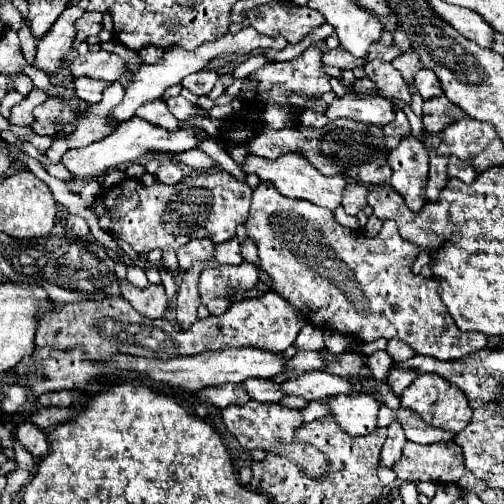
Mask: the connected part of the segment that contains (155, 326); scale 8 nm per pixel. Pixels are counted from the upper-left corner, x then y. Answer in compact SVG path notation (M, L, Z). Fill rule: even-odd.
M275 291L263 297L233 303L223 315L195 321L187 331L175 331L167 319L149 319L137 313L123 297L105 297L103 301L81 301L55 307L39 321L37 347L75 349L79 347L89 361L105 361L113 353L129 353L135 357L179 357L215 351L223 347L257 347L269 351L285 351L291 347L305 325L305 317Z

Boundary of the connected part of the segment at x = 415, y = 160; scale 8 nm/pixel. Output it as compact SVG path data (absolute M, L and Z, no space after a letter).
M405 137L389 151L387 161L393 169L391 187L405 199L411 211L419 211L425 203L425 181L429 171L429 155L419 139Z

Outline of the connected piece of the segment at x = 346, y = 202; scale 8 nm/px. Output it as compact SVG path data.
M349 183L343 191L343 209L349 215L357 215L367 205L367 187L361 183Z

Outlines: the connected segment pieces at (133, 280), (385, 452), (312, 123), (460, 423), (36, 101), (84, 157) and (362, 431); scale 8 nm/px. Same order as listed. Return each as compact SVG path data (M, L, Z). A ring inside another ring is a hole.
M135 265L127 267L127 281L129 281L131 285L139 287L139 289L149 287L149 281L147 281L147 277L145 277L145 271L143 271L141 267L135 267Z
M393 423L389 427L389 437L381 449L381 459L379 459L379 479L383 485L393 485L397 481L397 475L391 471L391 467L401 459L405 441L407 439L401 425Z
M305 109L305 111L301 113L299 123L305 125L305 127L325 127L325 125L329 123L329 119L327 119L325 115L321 115L321 113L315 113L315 111L311 111L311 109Z
M425 373L425 375L419 375L401 395L401 405L407 407L407 409L413 409L417 411L425 423L429 425L435 425L435 427L441 427L441 429L449 429L449 431L461 431L469 425L469 419L471 419L471 407L469 407L469 401L465 397L465 393L451 385L449 381L445 381L443 377L439 375L433 375L433 373Z
M37 89L37 93L31 93L29 97L25 97L19 105L15 105L13 109L11 109L11 117L9 117L9 121L13 123L13 125L23 125L23 127L29 127L31 123L33 123L33 109L37 107L37 105L41 105L43 101L45 101L45 93L43 91L39 91Z
M133 117L131 121L121 123L121 127L117 127L105 139L101 139L97 143L91 143L87 147L81 147L81 149L69 149L63 155L61 163L71 171L71 175L75 179L89 179L89 177L101 175L109 167L119 167L123 163L131 163L131 161L135 161L135 159L139 159L143 155L155 155L159 151L161 153L181 153L181 151L195 149L201 141L203 141L203 137L199 137L193 129L187 129L183 125L179 129L175 129L175 131L167 131L167 129L149 125L147 121L143 121L139 117Z
M339 395L327 401L333 409L333 419L341 425L341 429L349 435L369 435L377 429L377 413L381 407L381 401L371 395Z

